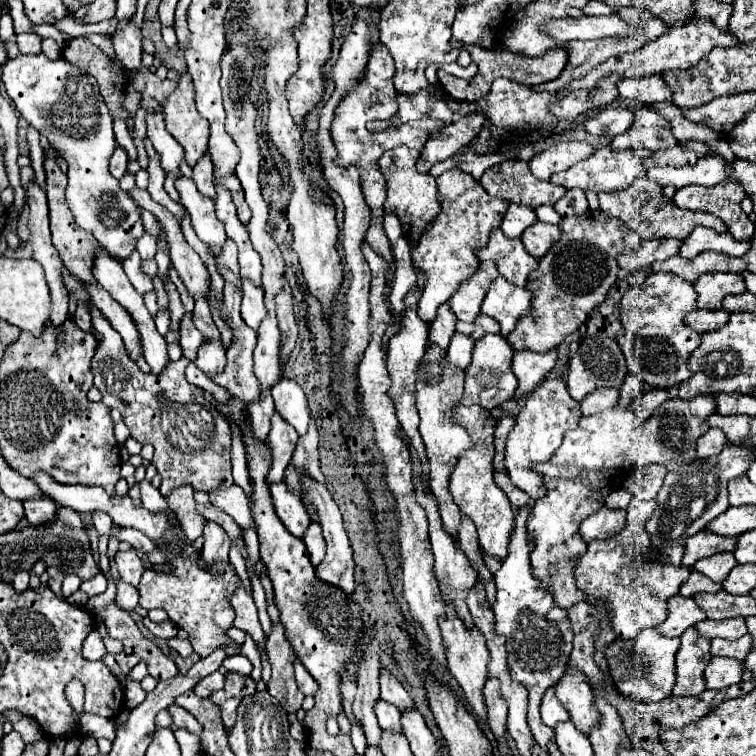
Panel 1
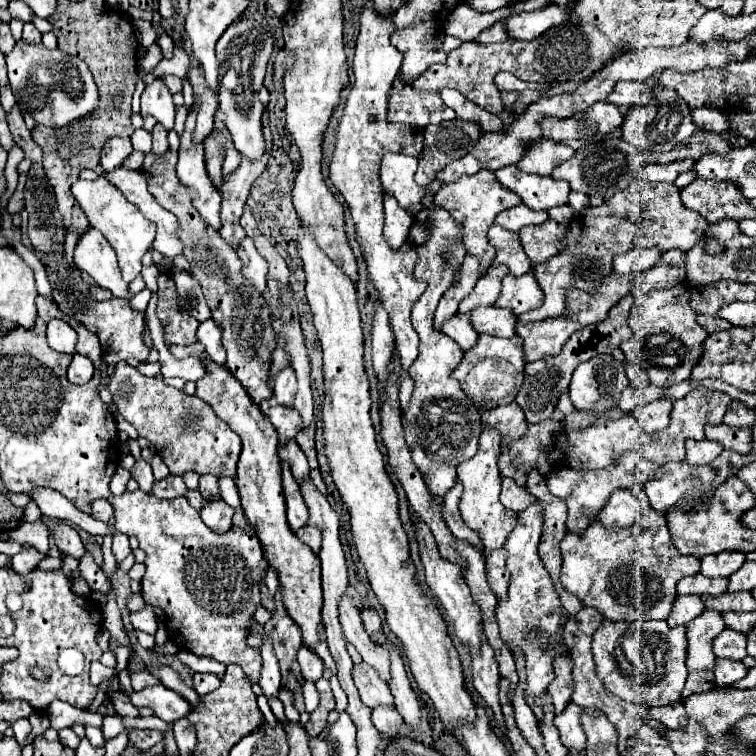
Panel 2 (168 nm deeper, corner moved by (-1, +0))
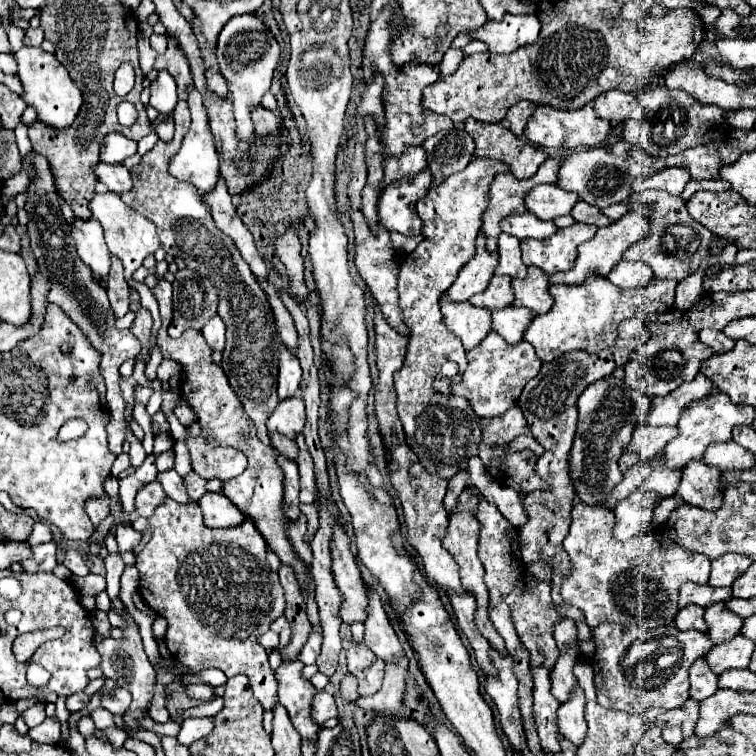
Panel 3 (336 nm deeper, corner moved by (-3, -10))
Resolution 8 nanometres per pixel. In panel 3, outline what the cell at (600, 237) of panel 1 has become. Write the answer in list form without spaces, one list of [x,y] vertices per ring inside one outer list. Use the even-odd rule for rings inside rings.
[[[638,206],[634,212],[624,214],[620,220],[616,220],[616,222],[604,226],[604,228],[598,228],[594,238],[580,246],[574,268],[568,270],[568,272],[552,274],[550,276],[550,286],[556,286],[556,284],[574,284],[574,286],[578,286],[578,284],[586,282],[586,278],[590,274],[606,278],[610,274],[610,270],[614,268],[614,264],[618,264],[622,260],[626,248],[630,248],[634,242],[638,242],[646,236],[646,232],[648,232],[648,214],[650,214],[648,206]]]

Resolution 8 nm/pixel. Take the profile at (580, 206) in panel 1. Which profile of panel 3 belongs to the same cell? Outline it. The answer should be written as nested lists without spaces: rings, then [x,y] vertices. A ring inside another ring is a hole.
[[[576,202],[576,206],[572,208],[572,218],[576,222],[584,222],[584,224],[596,224],[596,226],[606,226],[610,224],[610,220],[600,214],[600,210],[596,206],[590,206],[586,202]]]

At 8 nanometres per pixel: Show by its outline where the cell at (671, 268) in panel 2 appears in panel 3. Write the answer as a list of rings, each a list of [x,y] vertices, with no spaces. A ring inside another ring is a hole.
[[[588,276],[582,286],[552,286],[552,310],[542,316],[534,316],[524,332],[524,340],[534,346],[536,356],[542,362],[552,362],[572,350],[600,352],[614,344],[616,328],[624,318],[636,316],[640,320],[656,320],[660,312],[670,310],[676,286],[678,282],[674,280],[654,278],[646,288],[620,290],[601,276]]]

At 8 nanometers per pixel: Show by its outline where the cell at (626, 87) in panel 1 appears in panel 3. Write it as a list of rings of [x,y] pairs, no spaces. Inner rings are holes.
[[[610,90],[600,94],[594,100],[594,110],[604,120],[642,120],[646,118],[646,112],[642,106],[638,106],[638,98],[634,92],[622,92],[622,90]]]

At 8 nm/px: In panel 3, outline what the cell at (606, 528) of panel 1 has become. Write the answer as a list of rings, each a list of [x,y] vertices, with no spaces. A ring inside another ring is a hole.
[[[634,490],[628,498],[618,502],[618,506],[614,508],[616,516],[614,538],[628,540],[646,530],[652,522],[652,510],[656,502],[658,496],[654,492],[642,492],[642,490]]]

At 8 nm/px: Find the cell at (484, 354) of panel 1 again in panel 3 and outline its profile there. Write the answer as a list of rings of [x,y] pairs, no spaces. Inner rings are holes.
[[[490,332],[482,344],[468,352],[468,366],[462,374],[462,380],[452,384],[452,394],[466,398],[480,418],[494,418],[518,402],[522,388],[540,372],[540,366],[542,362],[528,342],[522,340],[510,346],[504,338],[500,338],[500,334]]]

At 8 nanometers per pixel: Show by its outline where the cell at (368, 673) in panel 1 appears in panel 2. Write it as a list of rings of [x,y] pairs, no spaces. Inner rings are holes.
[[[362,606],[362,608],[360,608],[360,614],[362,614],[362,622],[364,622],[366,632],[368,632],[368,634],[372,636],[372,640],[374,640],[374,634],[382,628],[382,622],[380,622],[378,612],[376,612],[374,608],[370,608],[370,606]]]

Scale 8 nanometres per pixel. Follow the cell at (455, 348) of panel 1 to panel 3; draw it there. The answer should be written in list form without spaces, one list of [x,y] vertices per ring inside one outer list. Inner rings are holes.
[[[446,296],[440,300],[446,328],[462,340],[464,350],[474,350],[490,332],[490,310],[474,308],[468,302],[448,302]]]

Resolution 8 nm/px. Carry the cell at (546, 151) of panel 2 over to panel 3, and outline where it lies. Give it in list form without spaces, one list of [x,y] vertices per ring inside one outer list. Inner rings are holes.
[[[466,118],[464,130],[476,142],[476,156],[488,156],[506,162],[512,174],[520,180],[534,176],[540,164],[550,158],[538,146],[522,142],[502,124],[486,124],[476,118]]]

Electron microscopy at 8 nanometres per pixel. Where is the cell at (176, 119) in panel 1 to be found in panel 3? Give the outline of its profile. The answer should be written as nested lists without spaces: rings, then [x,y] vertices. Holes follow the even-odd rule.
[[[210,68],[206,70],[206,88],[208,88],[210,92],[218,94],[220,98],[226,98],[226,94],[228,94],[226,80],[222,78],[222,74],[216,72],[216,70],[210,70]]]

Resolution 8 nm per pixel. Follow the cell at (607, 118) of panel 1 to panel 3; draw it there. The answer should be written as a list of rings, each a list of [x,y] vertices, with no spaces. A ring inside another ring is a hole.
[[[588,104],[580,110],[572,110],[572,112],[554,110],[550,106],[538,106],[536,112],[528,118],[528,124],[524,130],[524,136],[536,146],[546,146],[546,148],[554,146],[554,148],[566,148],[566,150],[600,146],[608,134],[610,134],[610,122],[598,118],[594,114],[592,104]]]

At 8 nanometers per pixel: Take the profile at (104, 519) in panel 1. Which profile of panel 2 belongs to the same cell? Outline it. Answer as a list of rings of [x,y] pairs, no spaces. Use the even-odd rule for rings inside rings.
[[[94,500],[92,502],[92,516],[100,522],[108,522],[108,518],[114,514],[112,506],[108,500]]]

